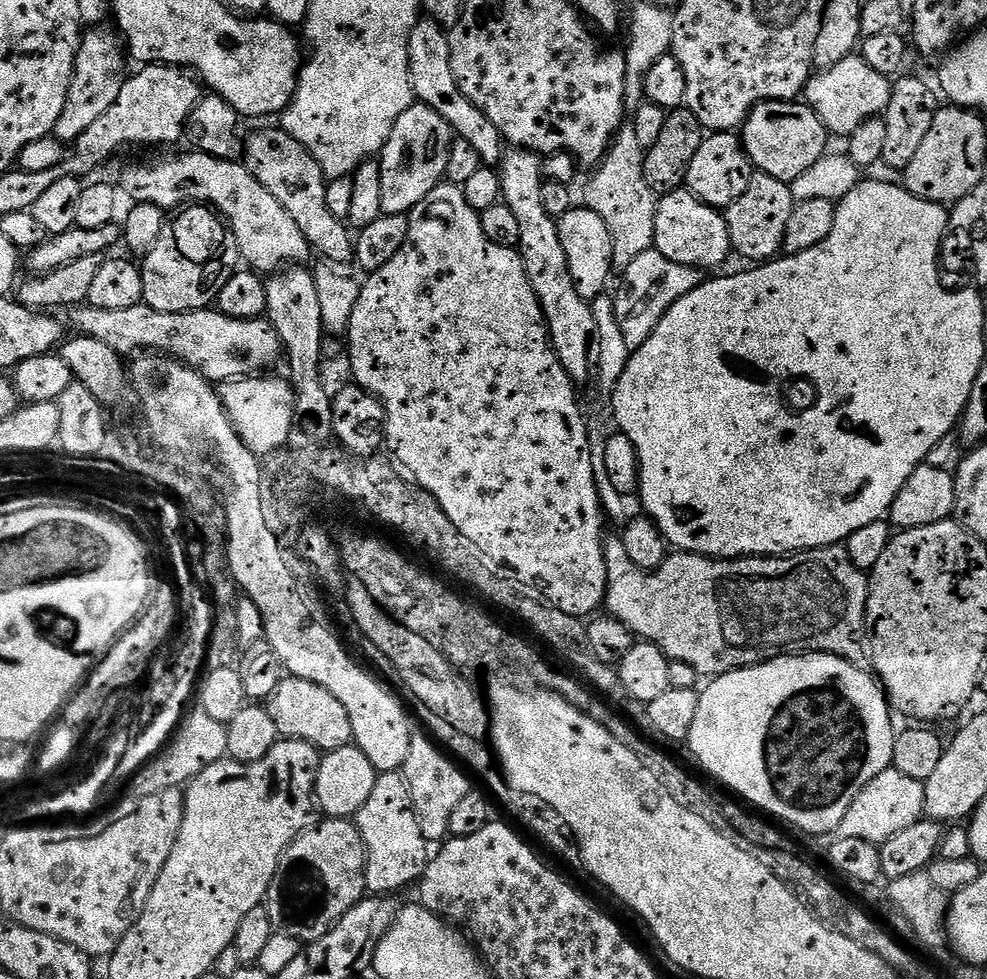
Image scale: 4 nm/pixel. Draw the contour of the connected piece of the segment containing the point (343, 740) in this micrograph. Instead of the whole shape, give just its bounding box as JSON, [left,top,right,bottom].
[266,675,352,753]

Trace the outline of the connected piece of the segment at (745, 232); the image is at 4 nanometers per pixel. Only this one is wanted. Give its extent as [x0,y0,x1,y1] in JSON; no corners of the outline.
[722,170,798,262]

